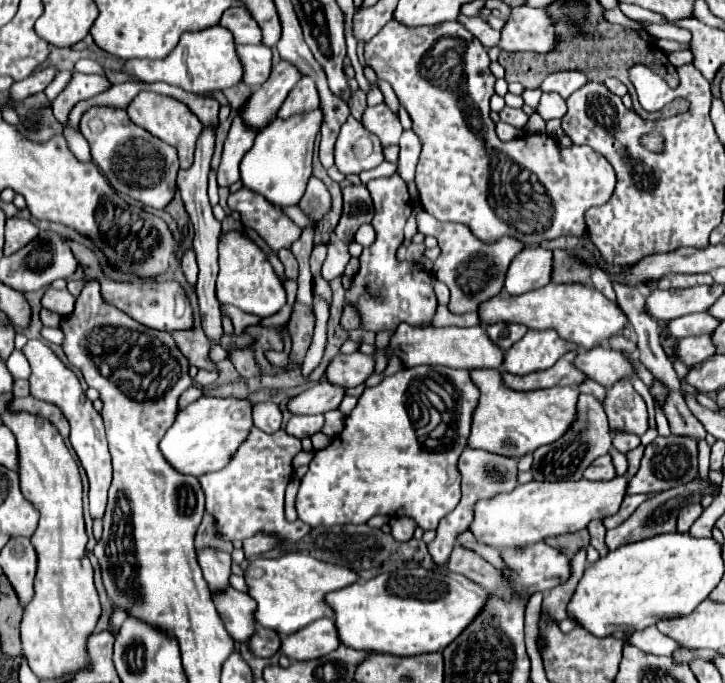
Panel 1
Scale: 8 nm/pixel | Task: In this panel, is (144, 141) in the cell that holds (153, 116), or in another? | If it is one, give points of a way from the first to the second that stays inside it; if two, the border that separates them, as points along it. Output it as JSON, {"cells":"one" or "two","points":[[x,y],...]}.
{"cells":"two","points":[[125,109],[130,120],[133,120],[138,126],[150,132],[150,134],[176,148],[181,169]]}

